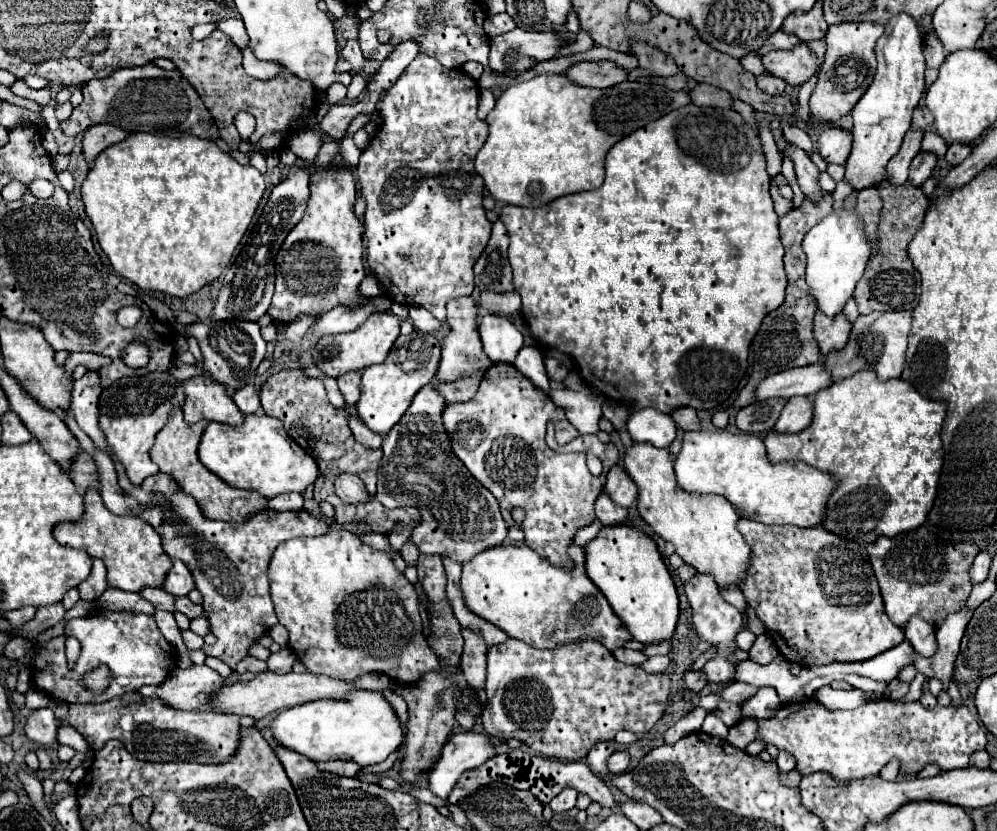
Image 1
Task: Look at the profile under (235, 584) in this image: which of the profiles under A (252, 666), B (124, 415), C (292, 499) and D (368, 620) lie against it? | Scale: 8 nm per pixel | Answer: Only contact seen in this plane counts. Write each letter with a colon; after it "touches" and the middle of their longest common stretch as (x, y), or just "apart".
A: touches (238, 661)
B: touches (142, 481)
C: touches (284, 511)
D: touches (269, 564)

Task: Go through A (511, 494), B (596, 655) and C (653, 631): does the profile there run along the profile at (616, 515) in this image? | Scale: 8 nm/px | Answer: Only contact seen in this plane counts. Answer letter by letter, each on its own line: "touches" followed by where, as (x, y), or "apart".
A: touches (594, 504)
B: apart
C: touches (616, 525)

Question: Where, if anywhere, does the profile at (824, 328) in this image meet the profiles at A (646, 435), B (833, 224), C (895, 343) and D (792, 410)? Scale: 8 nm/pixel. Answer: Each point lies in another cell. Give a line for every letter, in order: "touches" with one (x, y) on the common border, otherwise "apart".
A: apart
B: touches (827, 314)
C: touches (845, 342)
D: apart

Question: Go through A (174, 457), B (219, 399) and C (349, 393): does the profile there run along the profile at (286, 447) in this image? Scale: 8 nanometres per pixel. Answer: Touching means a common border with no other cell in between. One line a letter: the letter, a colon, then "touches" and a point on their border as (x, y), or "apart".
A: touches (220, 477)
B: touches (228, 424)
C: apart

